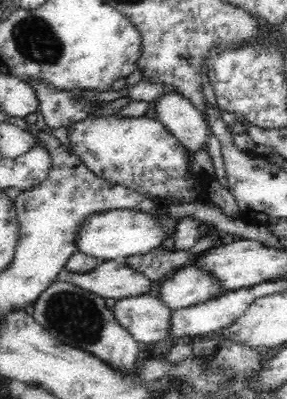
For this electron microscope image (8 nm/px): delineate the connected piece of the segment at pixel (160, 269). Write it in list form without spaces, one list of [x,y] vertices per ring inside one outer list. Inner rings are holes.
[[[210,232],[210,240],[198,240],[198,244],[194,244],[194,248],[188,250],[188,252],[167,250],[162,246],[158,250],[150,252],[150,254],[127,258],[125,262],[131,268],[134,268],[134,270],[142,272],[150,280],[162,282],[166,278],[172,277],[174,273],[186,264],[189,264],[193,255],[196,254],[192,252],[200,252],[203,254],[212,248],[212,246],[210,247],[212,238],[214,238],[214,235]]]

